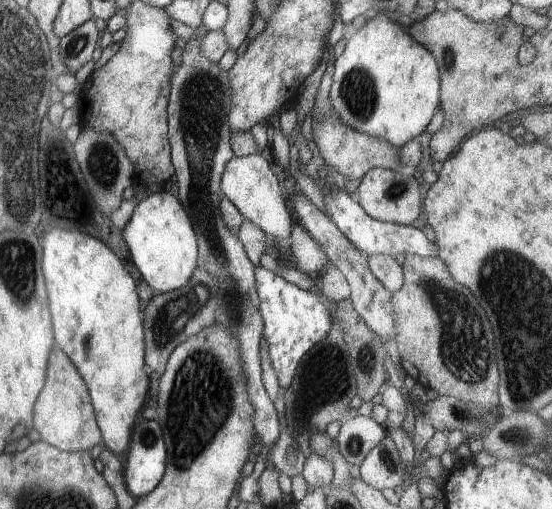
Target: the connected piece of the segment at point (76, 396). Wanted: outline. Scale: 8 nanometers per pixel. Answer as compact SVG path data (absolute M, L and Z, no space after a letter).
M52 345L46 363L44 384L32 405L32 429L38 433L40 441L60 451L89 451L101 443L86 385L70 359L58 349L58 345Z

